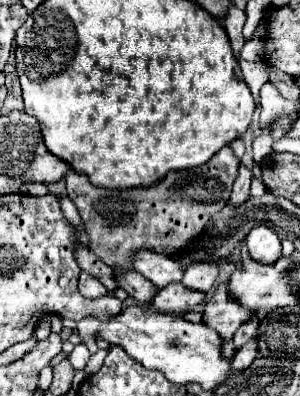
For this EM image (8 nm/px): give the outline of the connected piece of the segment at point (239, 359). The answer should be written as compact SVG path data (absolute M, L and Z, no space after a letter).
M251 340L249 344L245 344L243 348L237 350L235 360L233 360L233 370L237 372L237 370L247 368L255 360L255 356L257 356L257 340Z

